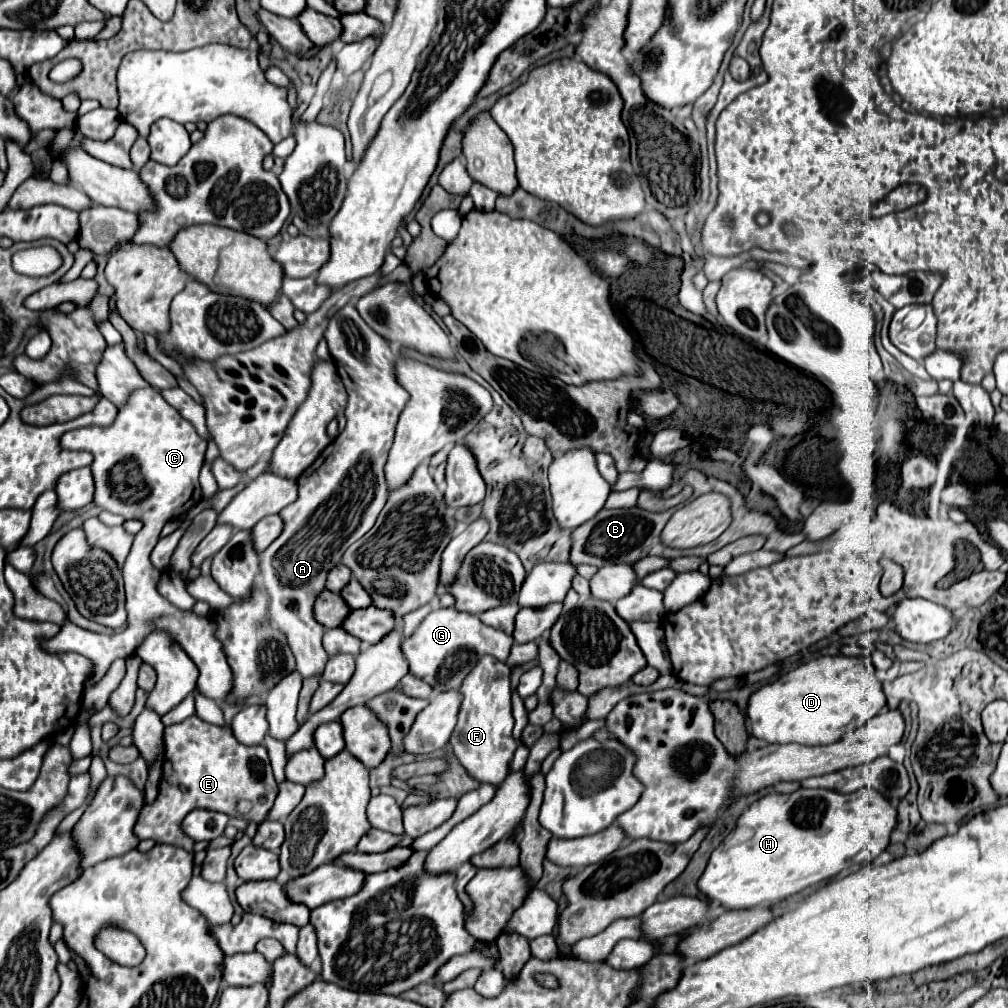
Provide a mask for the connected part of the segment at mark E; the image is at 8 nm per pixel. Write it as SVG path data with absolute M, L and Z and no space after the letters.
M192 715L184 723L170 725L164 729L164 767L160 793L154 803L146 803L140 809L140 815L134 825L134 835L138 839L154 839L156 843L166 843L192 851L194 841L188 839L180 829L182 819L192 809L210 809L226 815L240 815L236 811L236 805L238 801L246 799L252 801L254 807L240 817L250 823L262 823L266 821L276 795L278 785L272 775L266 747L246 747L234 739L230 727L218 727L202 721L198 715Z

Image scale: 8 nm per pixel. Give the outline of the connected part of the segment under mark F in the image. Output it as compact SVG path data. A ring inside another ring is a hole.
M486 655L464 679L460 693L464 699L458 725L450 737L454 755L472 779L488 785L502 785L510 773L510 761L518 747L518 741L512 737L514 717L510 705L510 669L494 657Z

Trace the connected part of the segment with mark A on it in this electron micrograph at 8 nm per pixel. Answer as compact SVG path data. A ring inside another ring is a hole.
M346 305L342 311L338 311L338 317L332 319L330 329L326 331L326 341L330 347L330 355L336 363L338 375L342 377L344 387L348 391L348 403L346 403L346 411L344 411L346 427L320 453L316 463L312 463L312 467L308 467L298 477L298 499L294 503L290 503L288 507L284 507L284 511L278 513L282 523L284 523L284 531L260 555L262 585L270 597L270 619L274 619L274 623L286 633L288 645L296 657L296 671L302 677L322 673L324 665L328 661L328 655L322 647L324 627L314 619L312 605L316 601L316 595L324 589L324 581L326 581L328 571L336 563L340 563L344 551L354 541L364 537L374 527L376 517L388 499L384 465L386 465L388 451L392 447L394 427L396 427L398 415L402 413L404 405L410 399L408 391L404 387L400 387L400 383L396 379L396 369L394 369L396 367L396 355L390 351L388 341L384 337L380 337L374 329L370 329L354 307Z

